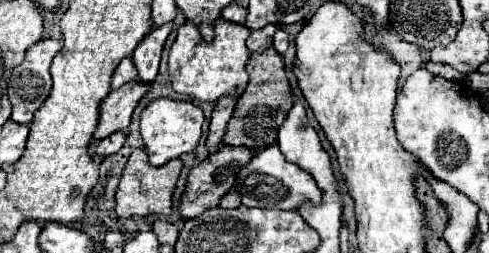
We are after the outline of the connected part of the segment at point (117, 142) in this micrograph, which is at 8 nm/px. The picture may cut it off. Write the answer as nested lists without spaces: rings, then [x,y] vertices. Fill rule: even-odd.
[[[114,132],[114,134],[110,134],[108,138],[104,138],[104,140],[98,142],[96,154],[100,154],[100,156],[110,156],[110,154],[118,152],[118,150],[124,146],[124,142],[126,142],[126,134],[124,134],[124,132]]]

